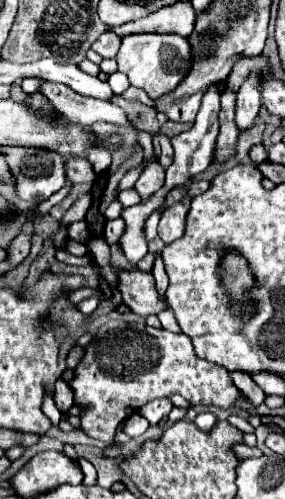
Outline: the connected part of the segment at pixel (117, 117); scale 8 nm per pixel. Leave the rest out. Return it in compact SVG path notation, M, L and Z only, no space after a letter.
M41 80L39 92L61 114L73 118L73 122L83 122L83 126L91 126L97 120L105 120L105 122L113 122L113 124L125 124L127 122L125 112L119 106L115 106L111 102L105 102L105 100L95 100L95 98L81 96L65 84Z

